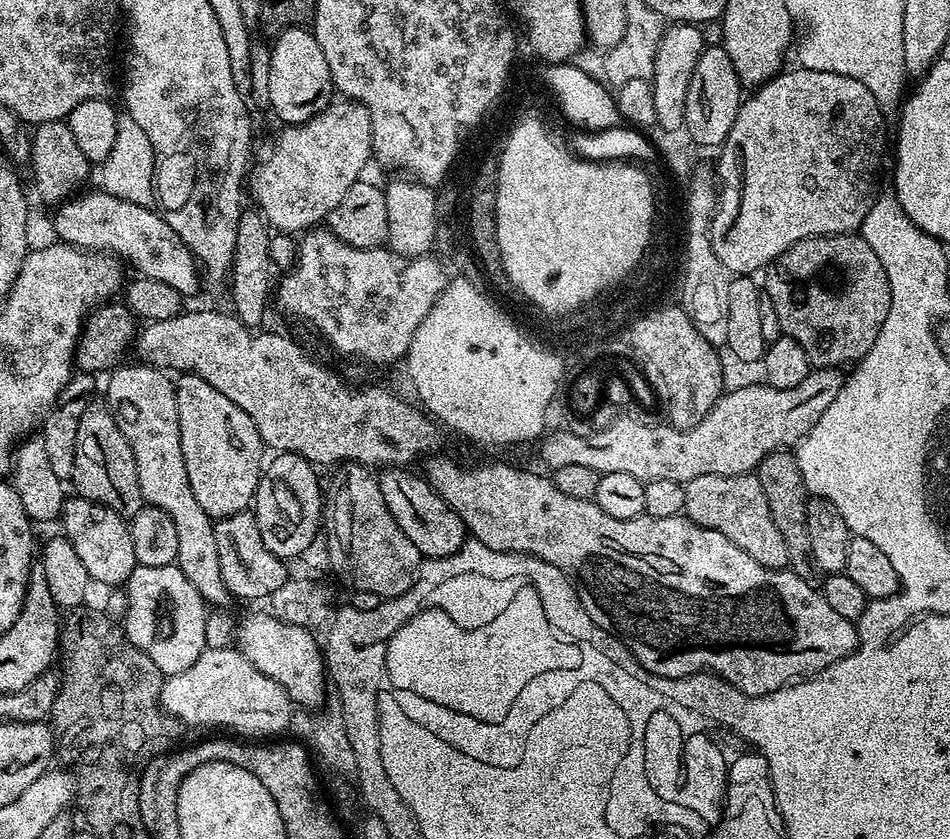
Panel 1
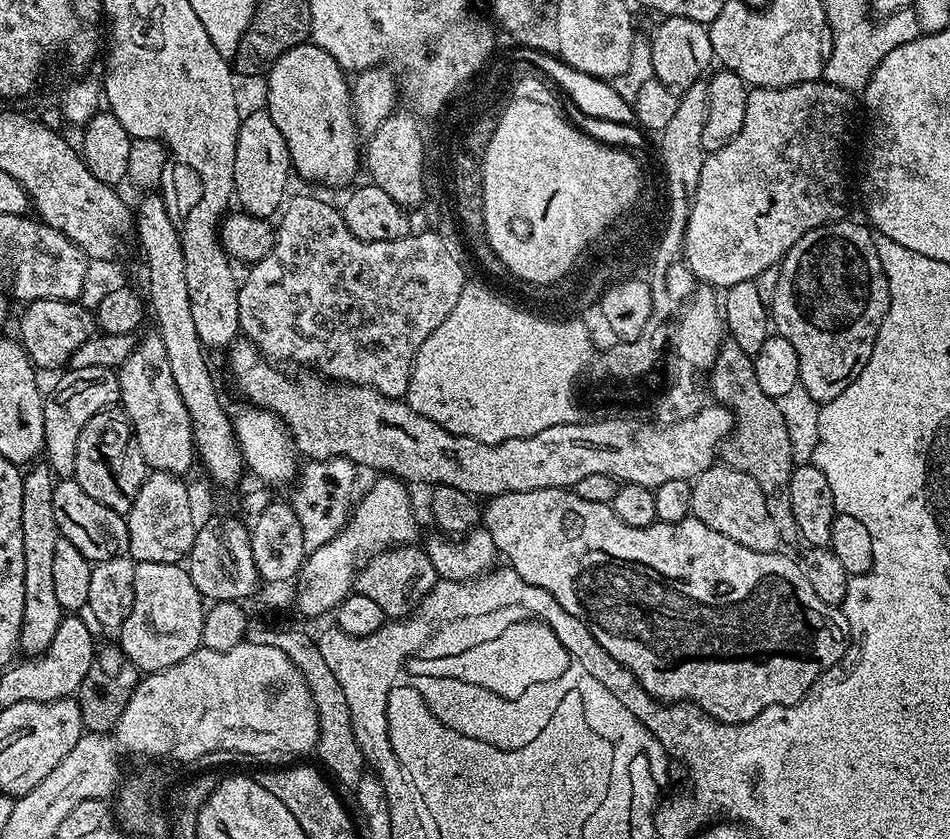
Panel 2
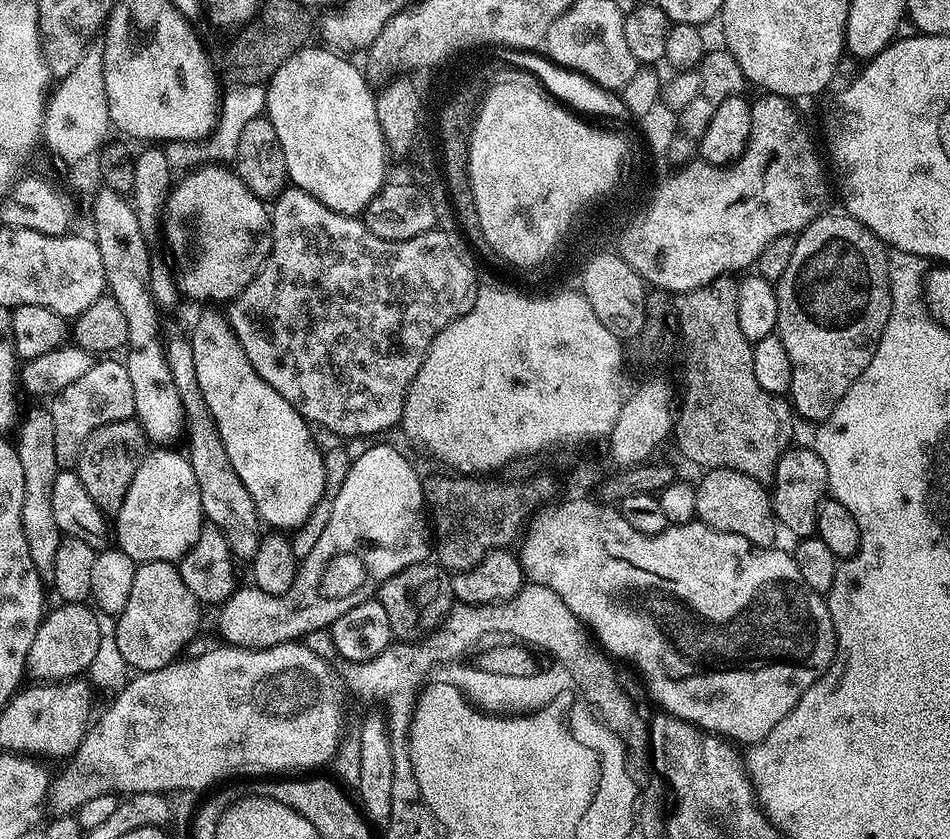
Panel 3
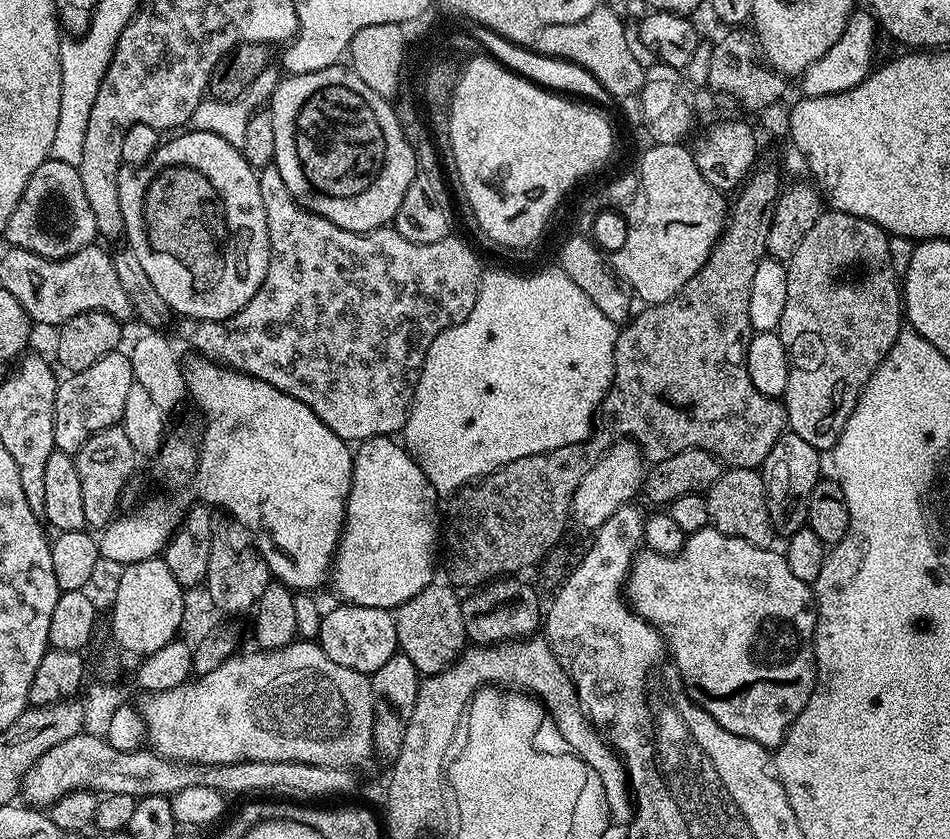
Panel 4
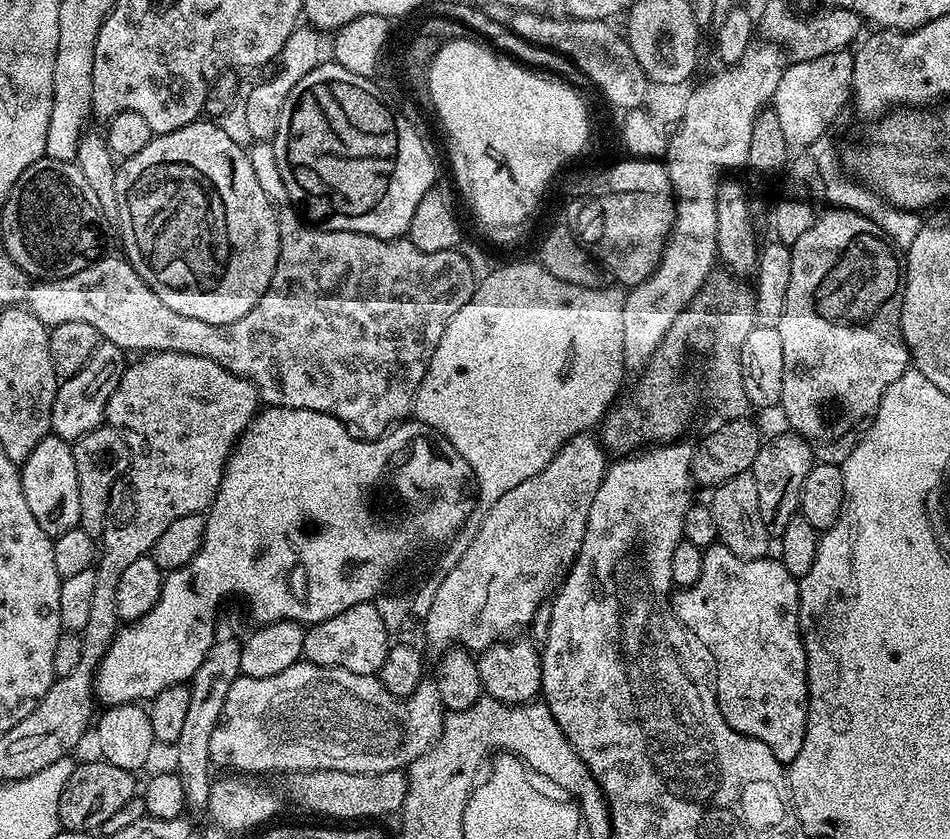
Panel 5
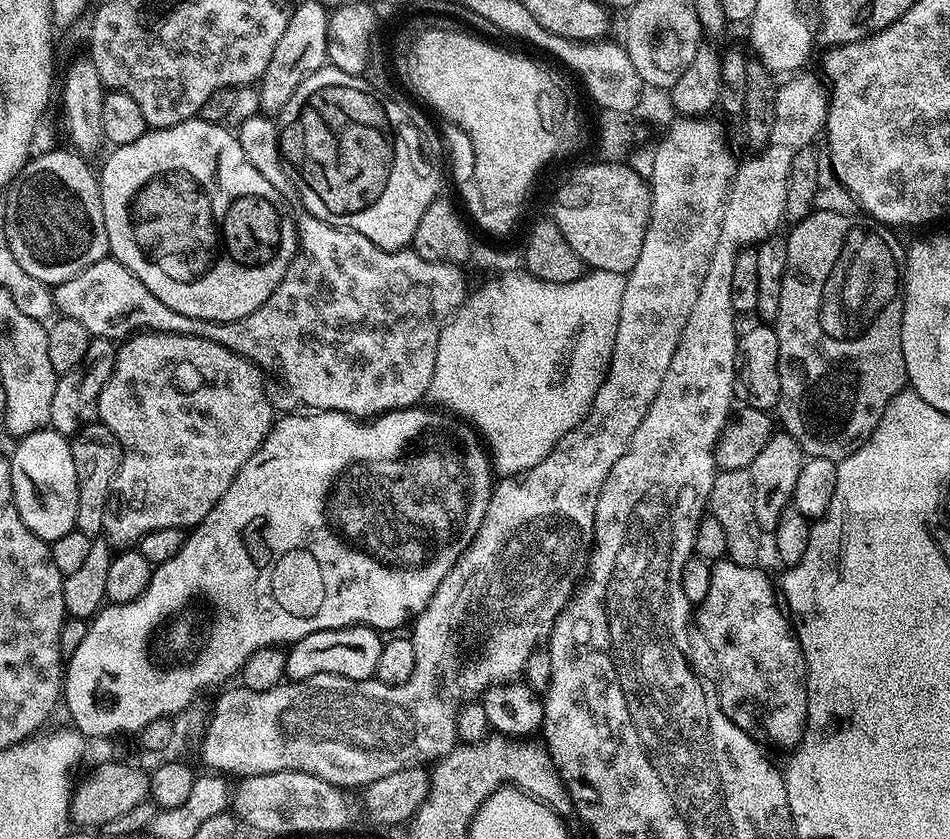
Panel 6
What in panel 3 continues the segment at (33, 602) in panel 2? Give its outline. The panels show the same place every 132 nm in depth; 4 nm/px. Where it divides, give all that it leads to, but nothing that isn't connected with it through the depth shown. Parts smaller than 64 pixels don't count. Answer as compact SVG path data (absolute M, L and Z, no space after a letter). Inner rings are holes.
M44 407L32 408L25 416L23 413L15 432L14 443L18 462L22 462L24 479L22 530L26 534L26 546L30 546L30 558L40 577L48 582L54 574L54 557L58 555L62 539L58 522L54 522L54 478L62 469L58 466L58 457L54 455L54 418L51 411Z

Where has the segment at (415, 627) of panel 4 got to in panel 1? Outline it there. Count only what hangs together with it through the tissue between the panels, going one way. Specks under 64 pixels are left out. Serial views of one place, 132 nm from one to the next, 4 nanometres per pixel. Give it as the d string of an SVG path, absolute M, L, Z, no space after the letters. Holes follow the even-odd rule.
M341 463L335 469L336 473L332 476L332 481L327 481L326 495L324 497L324 514L322 517L322 532L326 537L329 546L329 569L331 574L337 576L344 584L349 584L349 589L365 592L366 594L378 594L382 598L397 596L398 594L406 594L406 590L410 590L410 586L414 586L416 575L420 572L422 557L418 546L414 546L414 542L410 542L410 538L406 538L406 534L402 534L402 530L398 526L398 522L394 522L394 514L390 514L390 509L386 506L385 500L382 499L382 490L380 489L380 481L377 473L369 468L367 464L349 464Z

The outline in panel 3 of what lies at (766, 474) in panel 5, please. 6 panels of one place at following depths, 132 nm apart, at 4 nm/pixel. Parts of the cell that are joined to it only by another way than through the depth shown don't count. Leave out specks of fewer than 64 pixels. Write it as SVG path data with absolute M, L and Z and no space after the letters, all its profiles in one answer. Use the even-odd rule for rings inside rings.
M789 446L778 458L776 473L770 481L772 509L776 515L779 527L793 532L796 538L807 538L816 535L816 519L818 506L826 499L828 492L828 475L826 462L818 458L815 447L796 448Z

